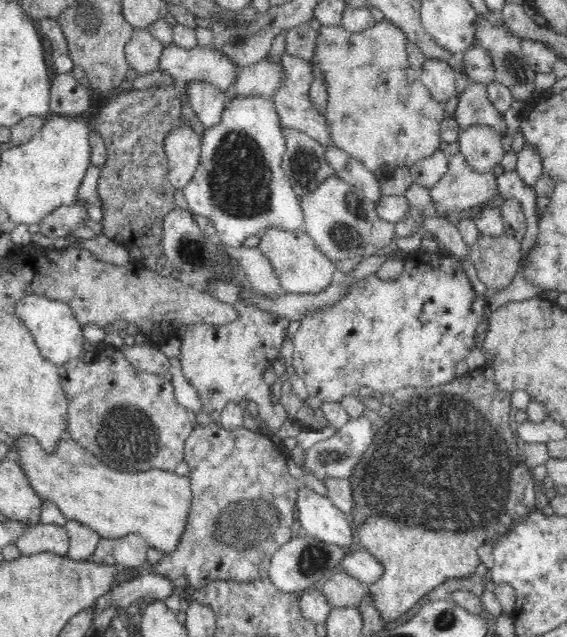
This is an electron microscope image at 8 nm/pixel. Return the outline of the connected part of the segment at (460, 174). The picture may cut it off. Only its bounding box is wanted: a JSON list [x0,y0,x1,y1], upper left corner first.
[429,152,505,215]

